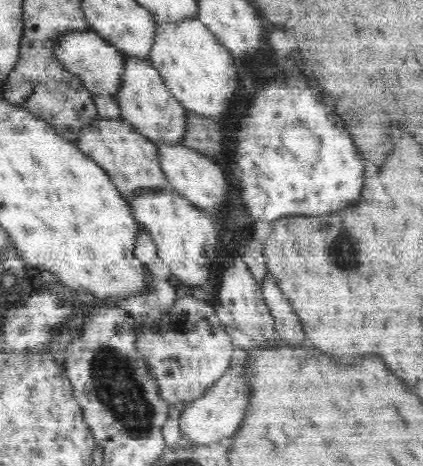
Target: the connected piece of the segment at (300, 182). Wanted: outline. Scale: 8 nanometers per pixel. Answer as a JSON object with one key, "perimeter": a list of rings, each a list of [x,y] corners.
{"perimeter":[[[275,79],[270,86],[256,93],[252,109],[242,123],[235,155],[241,177],[241,197],[247,211],[254,219],[280,219],[292,215],[320,217],[346,209],[346,205],[356,205],[362,199],[364,189],[364,163],[358,157],[354,141],[346,133],[340,119],[330,119],[330,111],[318,101],[316,91],[308,87],[304,79]]]}

